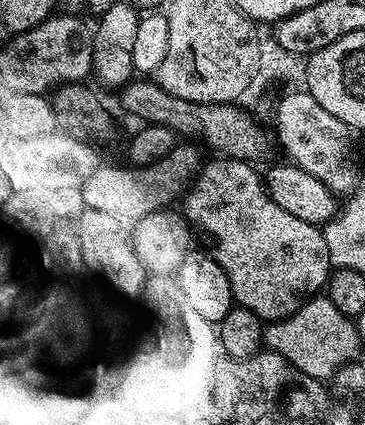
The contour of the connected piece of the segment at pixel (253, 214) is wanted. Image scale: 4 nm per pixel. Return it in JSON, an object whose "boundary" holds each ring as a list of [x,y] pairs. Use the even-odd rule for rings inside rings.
{"boundary":[[[215,159],[209,164],[207,161],[195,173],[187,189],[187,219],[212,239],[212,244],[216,247],[216,260],[228,275],[233,301],[239,307],[259,316],[261,321],[287,320],[292,313],[300,309],[305,300],[315,297],[316,291],[319,288],[321,291],[327,285],[329,275],[333,271],[334,265],[330,258],[330,250],[326,248],[323,231],[317,225],[290,214],[290,210],[278,206],[278,202],[269,192],[265,177],[261,173],[259,176],[249,161]]]}

